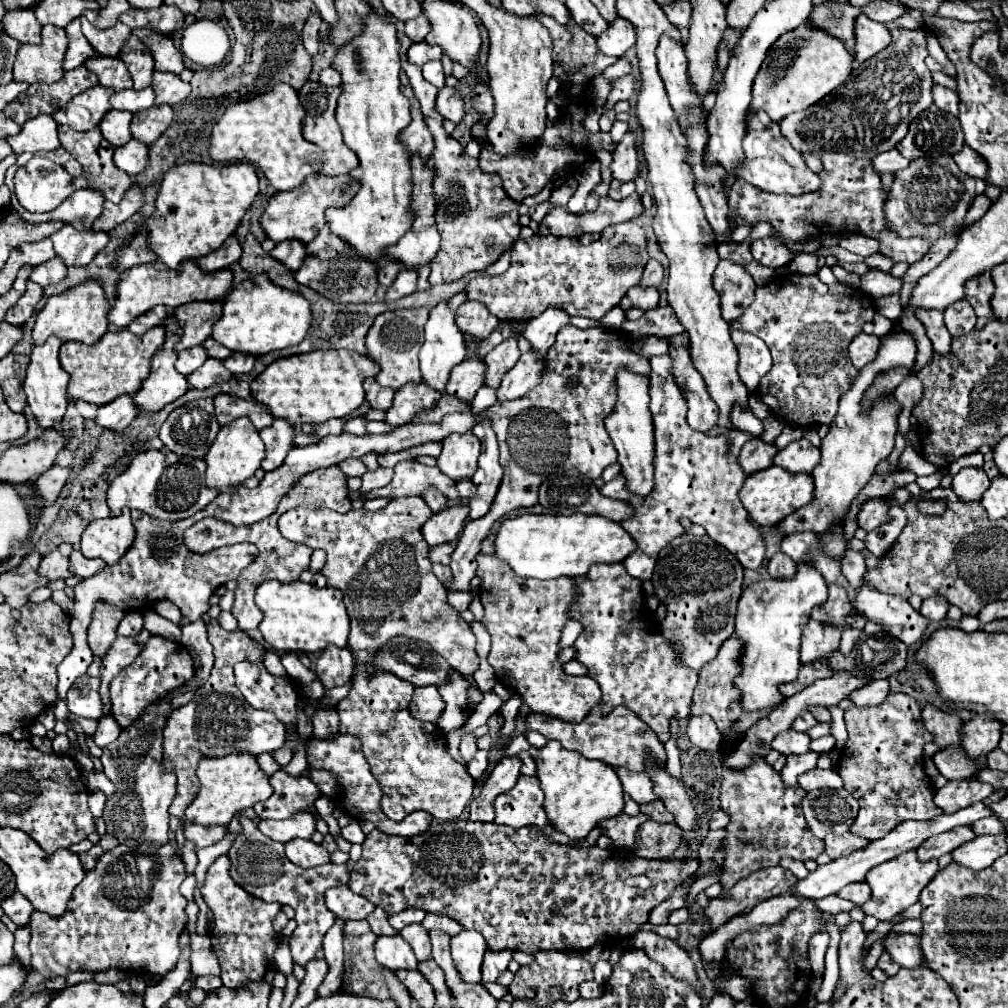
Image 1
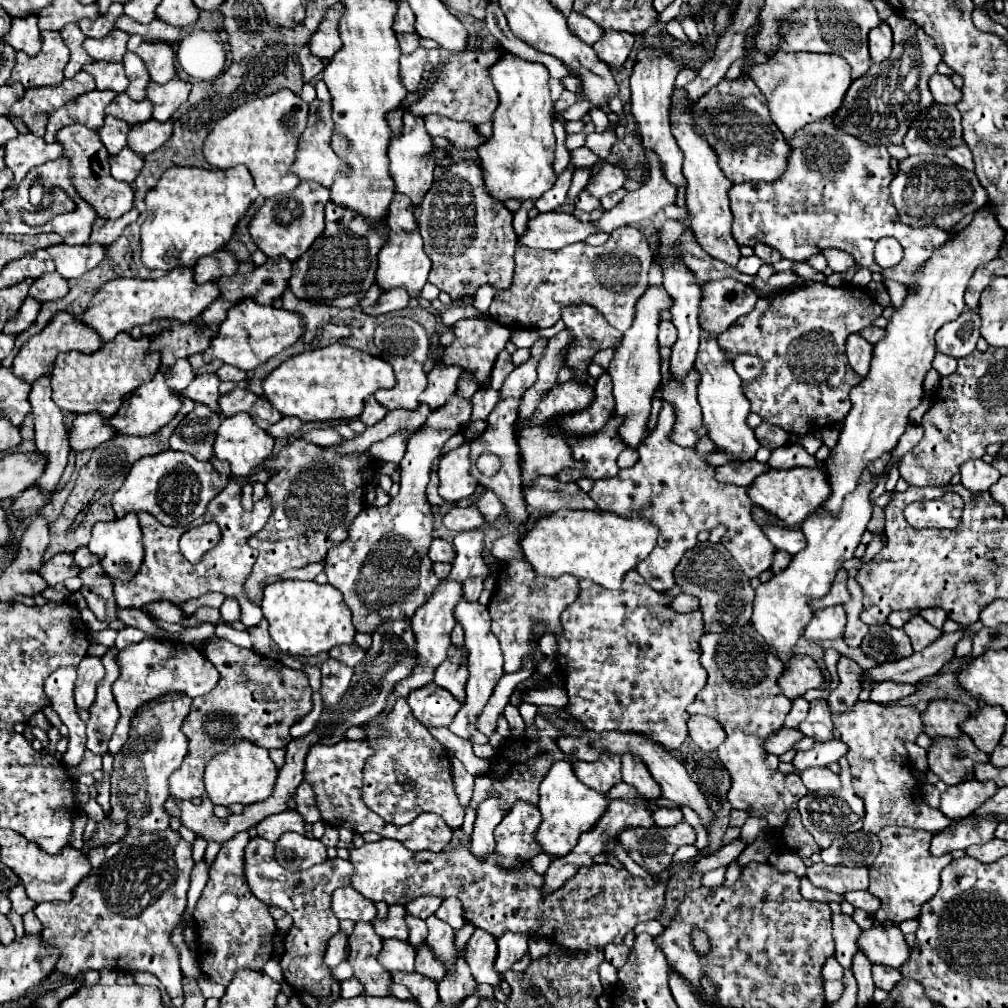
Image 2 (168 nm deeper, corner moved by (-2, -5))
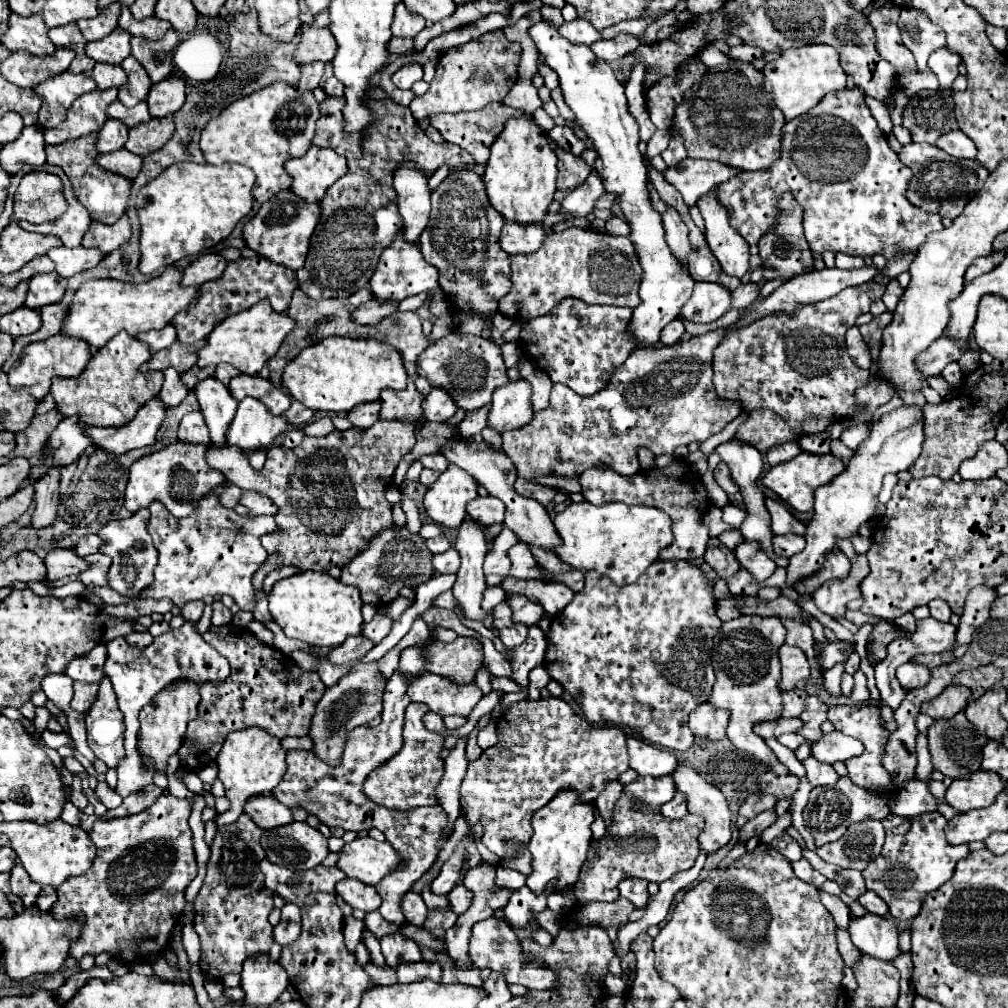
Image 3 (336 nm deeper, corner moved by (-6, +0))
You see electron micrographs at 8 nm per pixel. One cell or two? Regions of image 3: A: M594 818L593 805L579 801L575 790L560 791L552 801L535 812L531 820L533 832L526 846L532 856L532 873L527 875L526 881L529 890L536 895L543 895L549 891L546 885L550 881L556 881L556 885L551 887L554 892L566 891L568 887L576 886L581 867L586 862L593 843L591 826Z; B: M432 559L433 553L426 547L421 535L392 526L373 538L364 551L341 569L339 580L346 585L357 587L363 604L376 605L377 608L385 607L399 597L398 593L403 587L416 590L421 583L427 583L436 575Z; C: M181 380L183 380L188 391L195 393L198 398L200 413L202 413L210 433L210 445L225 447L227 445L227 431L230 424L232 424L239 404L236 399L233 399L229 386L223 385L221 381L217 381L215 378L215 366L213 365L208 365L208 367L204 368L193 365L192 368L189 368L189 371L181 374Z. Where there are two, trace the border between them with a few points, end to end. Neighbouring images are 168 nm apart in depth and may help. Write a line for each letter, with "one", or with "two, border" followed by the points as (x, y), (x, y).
A: one
B: one
C: two, border (214, 378), (209, 377), (201, 380), (192, 389), (193, 391)

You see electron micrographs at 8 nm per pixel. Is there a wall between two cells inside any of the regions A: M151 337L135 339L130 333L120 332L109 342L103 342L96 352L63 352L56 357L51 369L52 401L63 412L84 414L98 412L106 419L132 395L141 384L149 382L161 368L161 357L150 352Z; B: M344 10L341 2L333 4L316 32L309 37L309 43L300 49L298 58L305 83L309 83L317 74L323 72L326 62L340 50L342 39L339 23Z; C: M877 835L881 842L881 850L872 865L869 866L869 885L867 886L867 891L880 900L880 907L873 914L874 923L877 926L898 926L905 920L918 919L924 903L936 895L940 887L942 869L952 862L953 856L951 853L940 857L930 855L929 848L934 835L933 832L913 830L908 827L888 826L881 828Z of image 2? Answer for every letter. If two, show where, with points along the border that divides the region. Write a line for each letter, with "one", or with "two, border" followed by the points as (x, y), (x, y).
A: one
B: two, border (309, 43), (308, 50), (313, 55), (317, 55), (326, 61)
C: one

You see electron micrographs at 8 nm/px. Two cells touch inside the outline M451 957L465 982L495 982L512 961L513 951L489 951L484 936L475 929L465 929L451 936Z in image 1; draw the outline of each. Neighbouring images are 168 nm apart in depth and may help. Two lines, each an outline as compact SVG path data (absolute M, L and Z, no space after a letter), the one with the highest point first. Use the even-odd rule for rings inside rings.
M465 929L451 936L451 957L465 982L481 983L481 967L489 947L484 936L475 929Z
M489 951L486 952L481 967L481 983L495 982L503 971L508 969L508 963L512 961L513 951Z

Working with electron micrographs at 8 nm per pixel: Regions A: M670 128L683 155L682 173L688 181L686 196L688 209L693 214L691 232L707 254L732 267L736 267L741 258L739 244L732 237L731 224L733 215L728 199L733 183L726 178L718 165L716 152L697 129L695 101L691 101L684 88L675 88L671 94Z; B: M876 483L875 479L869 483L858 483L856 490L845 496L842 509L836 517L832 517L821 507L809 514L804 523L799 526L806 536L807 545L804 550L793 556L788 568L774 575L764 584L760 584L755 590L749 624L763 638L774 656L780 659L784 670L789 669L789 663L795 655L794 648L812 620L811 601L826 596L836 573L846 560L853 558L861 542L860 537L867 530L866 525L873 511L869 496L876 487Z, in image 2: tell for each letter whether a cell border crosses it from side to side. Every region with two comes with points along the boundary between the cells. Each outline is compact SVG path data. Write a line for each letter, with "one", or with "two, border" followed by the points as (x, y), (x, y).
A: one
B: one

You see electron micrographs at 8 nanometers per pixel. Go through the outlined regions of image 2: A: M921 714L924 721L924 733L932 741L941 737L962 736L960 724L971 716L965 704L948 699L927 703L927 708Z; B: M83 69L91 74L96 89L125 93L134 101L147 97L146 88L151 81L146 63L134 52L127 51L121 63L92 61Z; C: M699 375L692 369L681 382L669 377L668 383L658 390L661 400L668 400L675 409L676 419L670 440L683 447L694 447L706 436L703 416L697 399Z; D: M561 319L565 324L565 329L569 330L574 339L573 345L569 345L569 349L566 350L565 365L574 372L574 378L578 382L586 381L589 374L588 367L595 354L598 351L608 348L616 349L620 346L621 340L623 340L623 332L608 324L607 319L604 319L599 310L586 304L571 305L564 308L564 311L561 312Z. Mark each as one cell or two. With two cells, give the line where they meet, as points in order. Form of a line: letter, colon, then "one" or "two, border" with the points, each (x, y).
A: one
B: two, border (121, 62), (128, 81), (125, 92)
C: one
D: one

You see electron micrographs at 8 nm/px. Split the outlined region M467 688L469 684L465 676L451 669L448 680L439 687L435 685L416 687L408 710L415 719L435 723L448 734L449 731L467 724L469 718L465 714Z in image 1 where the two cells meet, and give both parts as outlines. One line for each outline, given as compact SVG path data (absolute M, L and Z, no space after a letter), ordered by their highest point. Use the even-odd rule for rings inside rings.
M455 669L450 670L446 683L441 683L437 687L440 696L446 702L445 711L438 718L437 725L445 731L445 734L448 734L449 731L457 730L459 727L464 727L467 724L467 719L469 718L465 714L467 688L469 688L469 684L465 676Z
M435 685L416 687L412 694L408 710L419 721L437 724L438 718L445 711L446 702L440 696Z

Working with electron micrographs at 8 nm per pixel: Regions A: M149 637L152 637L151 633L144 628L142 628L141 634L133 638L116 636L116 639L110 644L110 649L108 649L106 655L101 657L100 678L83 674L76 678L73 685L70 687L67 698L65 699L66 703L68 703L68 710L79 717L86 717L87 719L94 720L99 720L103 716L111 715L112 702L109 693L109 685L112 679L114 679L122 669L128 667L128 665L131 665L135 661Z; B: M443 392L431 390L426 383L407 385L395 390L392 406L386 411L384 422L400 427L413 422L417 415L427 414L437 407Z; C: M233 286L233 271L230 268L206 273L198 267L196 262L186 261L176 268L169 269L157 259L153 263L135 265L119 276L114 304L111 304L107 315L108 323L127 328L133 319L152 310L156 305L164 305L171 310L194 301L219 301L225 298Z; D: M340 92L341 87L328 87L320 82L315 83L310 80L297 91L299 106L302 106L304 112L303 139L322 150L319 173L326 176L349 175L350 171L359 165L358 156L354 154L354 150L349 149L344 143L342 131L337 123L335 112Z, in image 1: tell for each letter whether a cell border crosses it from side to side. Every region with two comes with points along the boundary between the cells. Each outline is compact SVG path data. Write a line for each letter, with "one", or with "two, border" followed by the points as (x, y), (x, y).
A: two, border (99, 678), (98, 693), (101, 700), (102, 716)
B: one
C: one
D: one

